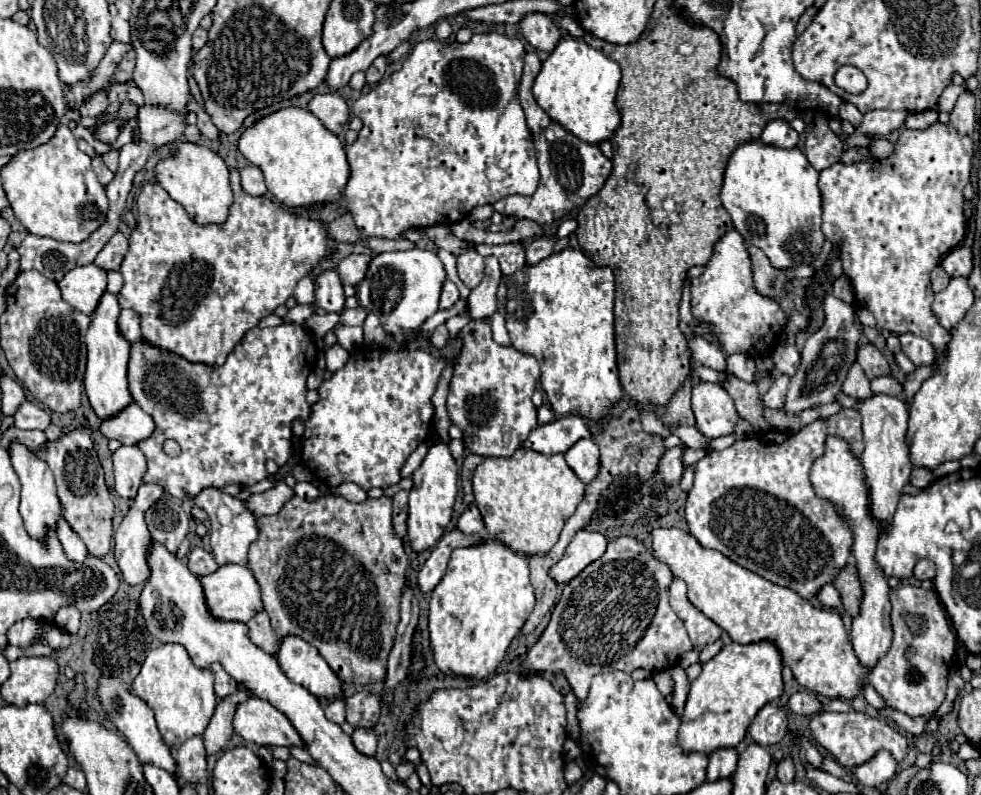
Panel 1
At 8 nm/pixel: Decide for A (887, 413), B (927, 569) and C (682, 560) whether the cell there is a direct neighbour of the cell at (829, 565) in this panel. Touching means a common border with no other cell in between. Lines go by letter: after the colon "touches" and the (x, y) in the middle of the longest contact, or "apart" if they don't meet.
A: touches (860, 426)
B: apart
C: touches (745, 567)

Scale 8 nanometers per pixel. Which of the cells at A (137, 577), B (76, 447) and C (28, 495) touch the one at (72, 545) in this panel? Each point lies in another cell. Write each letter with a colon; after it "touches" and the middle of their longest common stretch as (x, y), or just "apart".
A: apart
B: touches (76, 534)
C: touches (57, 523)

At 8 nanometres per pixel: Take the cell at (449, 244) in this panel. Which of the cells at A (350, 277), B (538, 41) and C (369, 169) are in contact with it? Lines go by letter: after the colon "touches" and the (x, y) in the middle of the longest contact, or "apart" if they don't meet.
A: apart
B: apart
C: touches (438, 223)

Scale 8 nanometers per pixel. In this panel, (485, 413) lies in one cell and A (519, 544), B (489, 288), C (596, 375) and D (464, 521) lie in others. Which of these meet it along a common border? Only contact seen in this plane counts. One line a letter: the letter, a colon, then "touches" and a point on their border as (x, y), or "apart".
A: touches (503, 456)
B: touches (481, 319)
C: touches (533, 357)
D: apart

